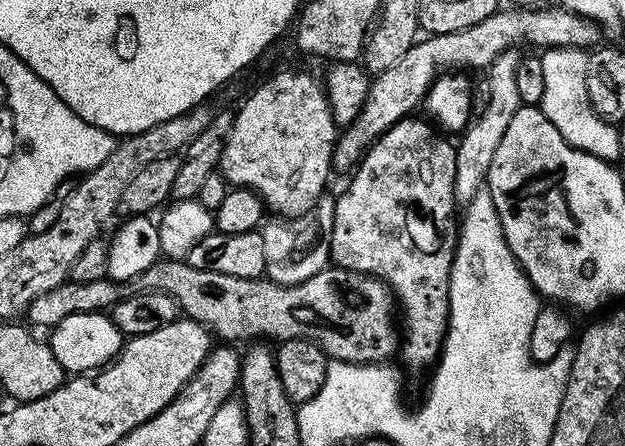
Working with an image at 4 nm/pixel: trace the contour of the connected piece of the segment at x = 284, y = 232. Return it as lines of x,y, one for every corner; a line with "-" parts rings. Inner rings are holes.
324,194
318,199
310,215
301,222
291,222
285,218
274,218
261,225
264,238
265,275
278,284
300,284
312,278
312,274
320,274
331,263
330,235
334,229
335,197

